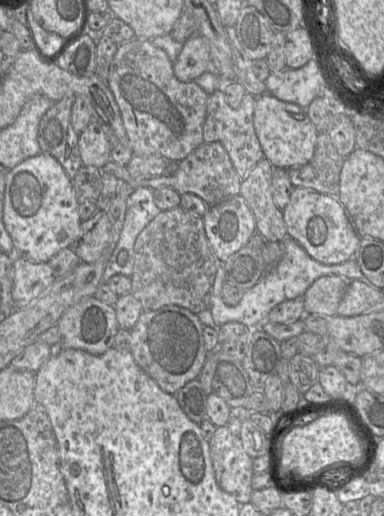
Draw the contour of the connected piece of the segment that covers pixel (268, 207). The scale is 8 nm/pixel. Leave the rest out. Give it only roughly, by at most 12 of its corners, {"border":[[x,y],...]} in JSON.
{"border":[[264,157],[242,179],[240,196],[267,242],[287,236],[273,199],[274,167]]}

